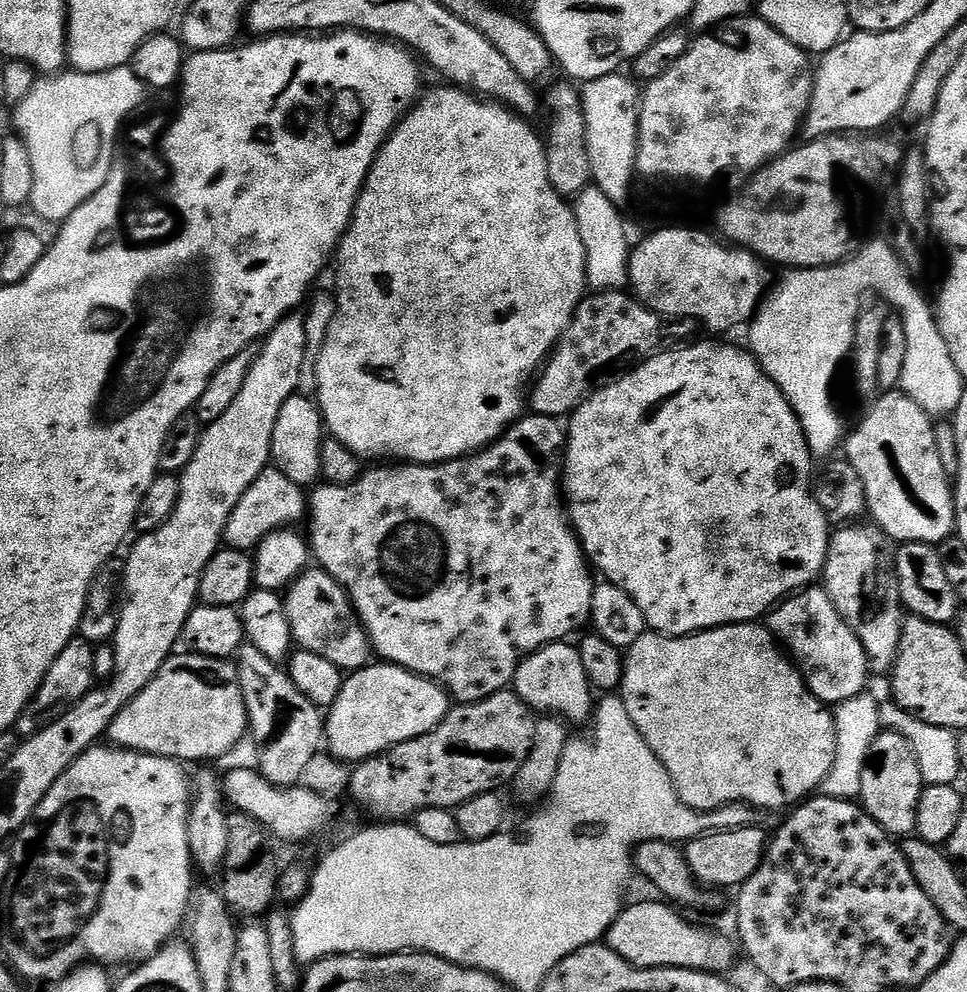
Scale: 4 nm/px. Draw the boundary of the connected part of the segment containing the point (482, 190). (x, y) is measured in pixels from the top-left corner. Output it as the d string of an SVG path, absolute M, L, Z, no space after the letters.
M443 86L433 92L425 91L416 103L408 110L407 116L392 129L388 141L380 148L372 169L368 172L368 180L362 186L360 197L356 199L356 209L352 215L352 223L344 233L334 253L336 264L336 317L330 322L330 330L326 334L326 342L318 354L316 363L316 395L314 397L320 405L320 414L324 418L324 427L331 439L337 440L343 448L349 448L355 456L368 462L407 462L410 464L445 464L448 460L460 460L463 456L470 456L493 444L498 437L504 435L526 408L526 393L537 375L538 369L548 359L553 348L560 340L560 335L567 330L574 318L576 308L586 295L588 279L586 278L586 246L582 246L582 234L578 234L578 222L572 212L572 204L563 196L559 196L550 186L550 174L546 170L545 141L531 128L522 116L513 112L511 108L495 103L487 98L481 98L471 91L455 86Z

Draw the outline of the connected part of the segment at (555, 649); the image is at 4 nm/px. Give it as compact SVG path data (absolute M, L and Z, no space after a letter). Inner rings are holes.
M571 643L548 644L530 656L525 656L518 666L514 681L514 691L520 699L527 702L529 708L537 714L555 714L569 725L587 721L594 712L594 689L582 670L582 658L579 647Z

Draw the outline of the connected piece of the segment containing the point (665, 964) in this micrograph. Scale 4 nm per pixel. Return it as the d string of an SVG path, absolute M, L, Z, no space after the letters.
M663 899L644 900L641 904L629 903L610 926L606 937L608 947L614 949L626 962L635 968L693 968L696 972L711 972L713 974L727 973L727 968L736 960L738 944L735 939L723 936L720 932L711 932L708 928L699 928L688 920L680 917L681 909L665 902Z

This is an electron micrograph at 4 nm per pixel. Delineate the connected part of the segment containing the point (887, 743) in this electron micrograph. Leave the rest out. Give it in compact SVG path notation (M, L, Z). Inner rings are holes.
M880 731L870 742L868 753L866 754L866 762L862 766L862 778L860 779L858 800L868 816L874 818L874 822L878 822L880 829L893 838L911 837L916 830L918 802L920 801L920 796L924 793L925 787L924 775L920 769L920 758L913 741L911 744L900 732Z

